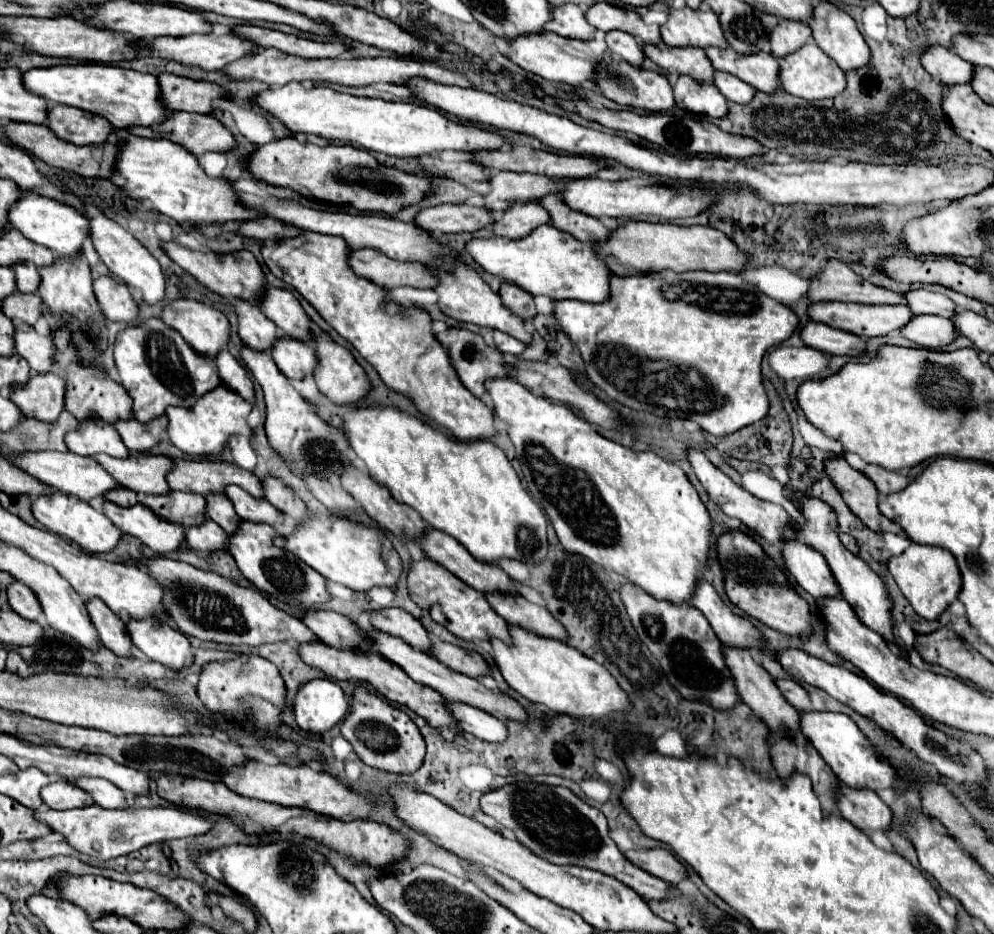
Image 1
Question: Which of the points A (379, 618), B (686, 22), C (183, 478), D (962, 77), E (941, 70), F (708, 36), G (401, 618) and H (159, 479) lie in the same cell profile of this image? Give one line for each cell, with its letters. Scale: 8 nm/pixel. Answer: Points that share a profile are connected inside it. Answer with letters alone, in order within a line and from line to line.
A G
B F
C
D E
H

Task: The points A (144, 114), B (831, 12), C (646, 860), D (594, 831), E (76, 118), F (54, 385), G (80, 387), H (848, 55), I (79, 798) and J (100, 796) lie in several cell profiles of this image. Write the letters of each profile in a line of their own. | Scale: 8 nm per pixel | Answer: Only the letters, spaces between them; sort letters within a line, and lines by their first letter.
A
B H
C
D
E
F
G
I
J

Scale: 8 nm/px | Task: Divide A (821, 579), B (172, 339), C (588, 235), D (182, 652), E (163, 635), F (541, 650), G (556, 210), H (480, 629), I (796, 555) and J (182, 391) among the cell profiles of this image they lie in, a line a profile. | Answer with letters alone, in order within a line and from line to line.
A I
B J
C G
D E
F
H

